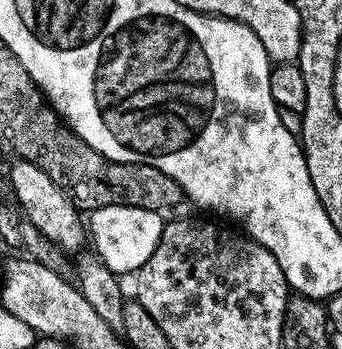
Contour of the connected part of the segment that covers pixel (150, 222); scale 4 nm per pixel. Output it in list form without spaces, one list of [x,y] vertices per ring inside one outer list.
[[[106,206],[90,211],[89,214],[89,242],[92,242],[94,253],[117,276],[134,275],[153,256],[157,244],[161,240],[161,232],[165,225],[165,218],[158,210],[146,210],[140,206]]]

